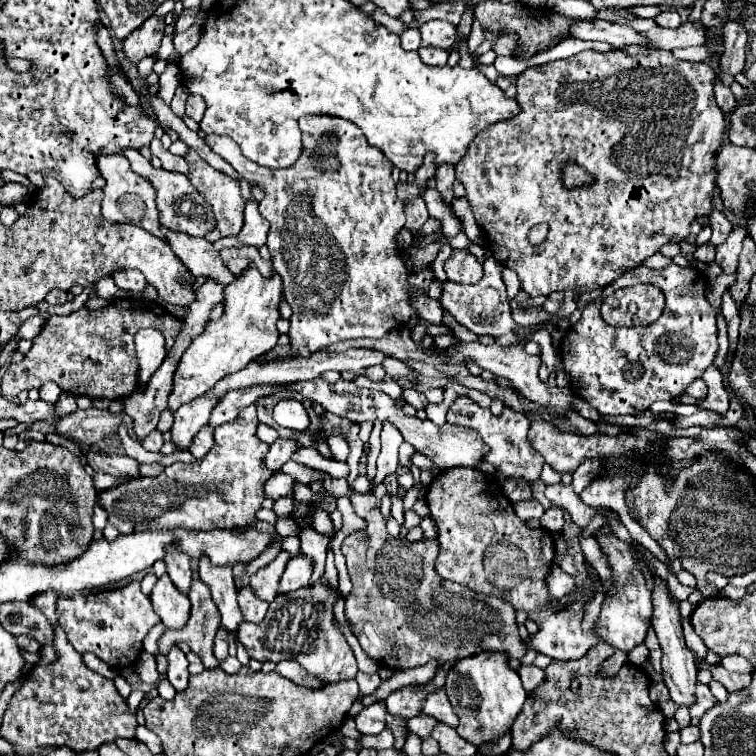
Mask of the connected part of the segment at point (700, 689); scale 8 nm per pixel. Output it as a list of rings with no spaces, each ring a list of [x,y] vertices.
[[[697,684],[695,694],[697,694],[697,702],[695,702],[693,708],[689,708],[689,710],[691,710],[691,716],[693,716],[693,718],[701,718],[717,700],[715,700],[715,696],[711,694],[709,686],[705,686],[705,684]]]

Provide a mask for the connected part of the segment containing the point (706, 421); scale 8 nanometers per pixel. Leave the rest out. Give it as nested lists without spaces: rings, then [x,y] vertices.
[[[699,410],[691,416],[681,416],[673,424],[677,428],[689,428],[692,426],[701,426],[702,428],[715,428],[720,421],[721,415],[714,411]]]

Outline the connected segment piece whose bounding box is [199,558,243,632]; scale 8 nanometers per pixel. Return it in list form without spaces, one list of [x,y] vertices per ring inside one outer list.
[[[209,558],[199,562],[199,578],[211,588],[213,602],[221,612],[221,626],[225,630],[235,632],[243,622],[241,610],[237,606],[237,588],[233,584],[231,568],[227,566],[213,566]]]

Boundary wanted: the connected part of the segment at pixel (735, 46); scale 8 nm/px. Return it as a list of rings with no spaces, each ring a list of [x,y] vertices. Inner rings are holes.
[[[729,20],[721,28],[721,44],[723,44],[723,56],[719,60],[721,72],[719,78],[723,80],[725,86],[729,86],[735,78],[745,68],[745,48],[747,48],[749,32],[741,24],[741,20]]]

